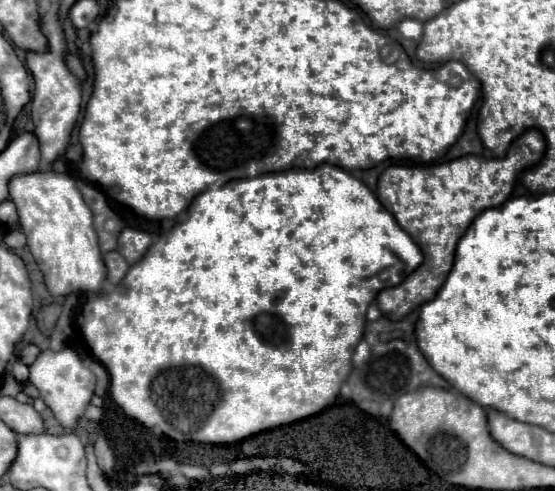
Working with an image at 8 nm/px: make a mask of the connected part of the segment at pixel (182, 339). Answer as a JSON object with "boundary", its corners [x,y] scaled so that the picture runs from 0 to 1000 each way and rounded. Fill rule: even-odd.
{"boundary":[[[577,336],[562,348],[519,344],[443,369],[414,369],[404,381],[386,381],[360,393],[339,422],[332,450],[324,450],[299,487],[277,495],[263,519],[234,544],[216,580],[209,580],[198,597],[162,609],[151,621],[141,658],[166,719],[198,764],[202,813],[231,849],[245,853],[259,870],[285,870],[314,898],[411,906],[450,886],[562,849],[598,825],[634,752],[634,723],[652,690],[663,625],[677,613],[688,589],[721,580],[757,540],[760,511],[753,499],[735,483],[732,470],[721,466],[710,442],[703,442],[703,434],[652,369],[638,365],[605,336]]]}

